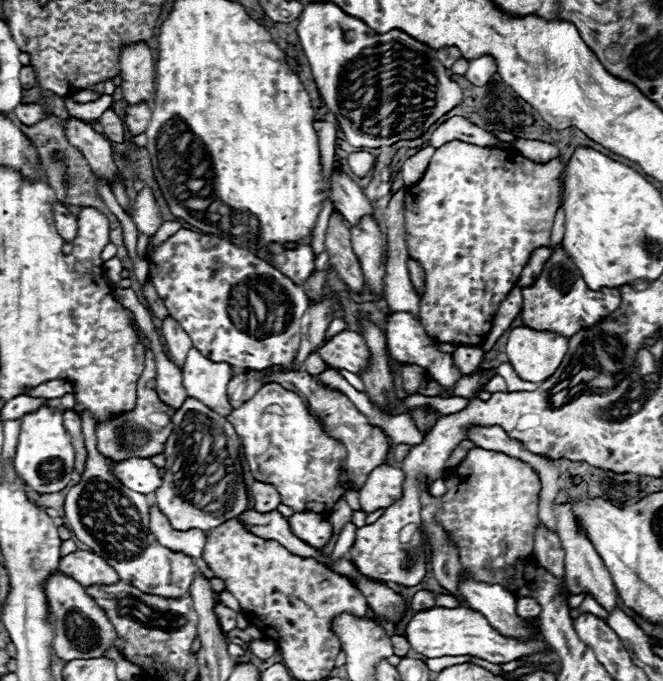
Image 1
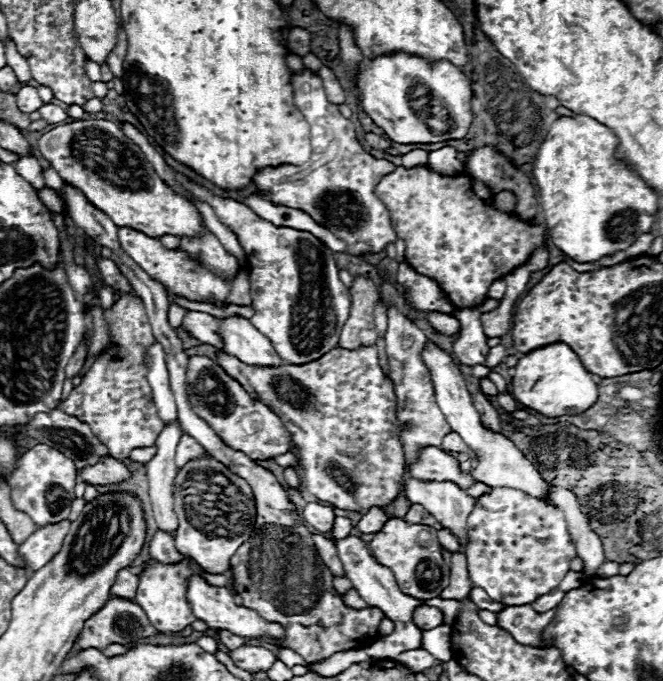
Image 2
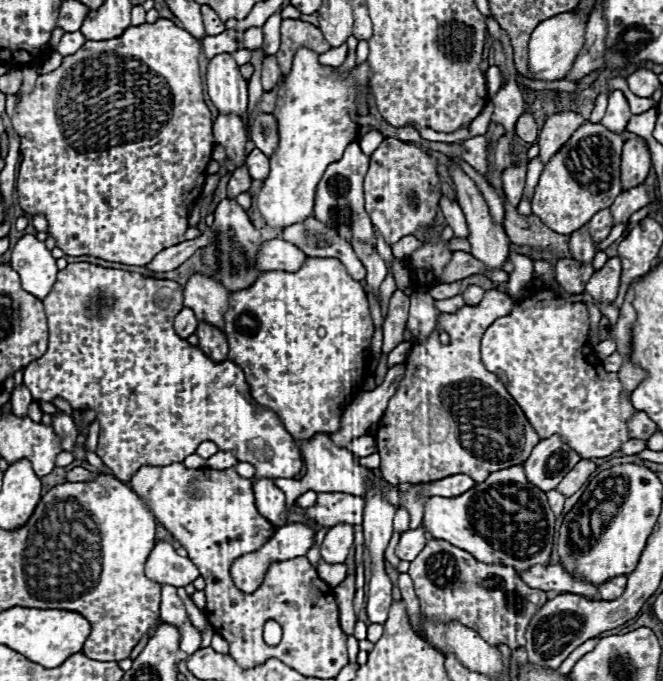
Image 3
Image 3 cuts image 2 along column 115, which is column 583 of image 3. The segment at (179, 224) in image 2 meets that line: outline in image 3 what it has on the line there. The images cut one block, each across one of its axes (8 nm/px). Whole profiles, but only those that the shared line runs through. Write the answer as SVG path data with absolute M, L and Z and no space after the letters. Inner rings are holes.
M584 122L570 140L544 164L544 170L540 174L538 186L532 196L532 212L554 232L558 234L570 234L578 230L584 222L588 222L596 212L608 208L614 202L614 196L622 192L620 186L620 152L622 152L622 136L610 132L600 122Z

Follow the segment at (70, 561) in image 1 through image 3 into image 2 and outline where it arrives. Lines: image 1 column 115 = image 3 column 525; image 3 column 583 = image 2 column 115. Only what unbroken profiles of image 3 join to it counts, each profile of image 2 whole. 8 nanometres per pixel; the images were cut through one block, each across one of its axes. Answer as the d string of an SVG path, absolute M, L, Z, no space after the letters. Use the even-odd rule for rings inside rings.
M126 568L122 572L118 572L118 578L116 582L112 584L110 588L110 594L112 596L118 596L118 598L126 598L126 600L134 600L136 596L136 586L138 586L138 576L128 572Z

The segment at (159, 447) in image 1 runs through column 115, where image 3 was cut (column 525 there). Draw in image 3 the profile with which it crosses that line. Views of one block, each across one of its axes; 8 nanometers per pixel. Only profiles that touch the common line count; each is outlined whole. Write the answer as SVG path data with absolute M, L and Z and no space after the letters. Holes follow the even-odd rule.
M486 290L480 304L440 316L440 326L450 334L450 344L442 344L438 332L434 332L410 350L406 376L390 398L376 434L380 476L388 484L434 482L454 474L466 474L474 482L482 482L492 472L522 464L530 456L540 436L528 424L522 408L512 400L498 376L488 372L480 358L482 334L494 320L510 314L512 308L514 300L510 296L498 290ZM430 406L446 414L438 416L440 426L450 428L432 428ZM422 408L428 412L420 414ZM436 436L444 436L444 440L436 442Z

